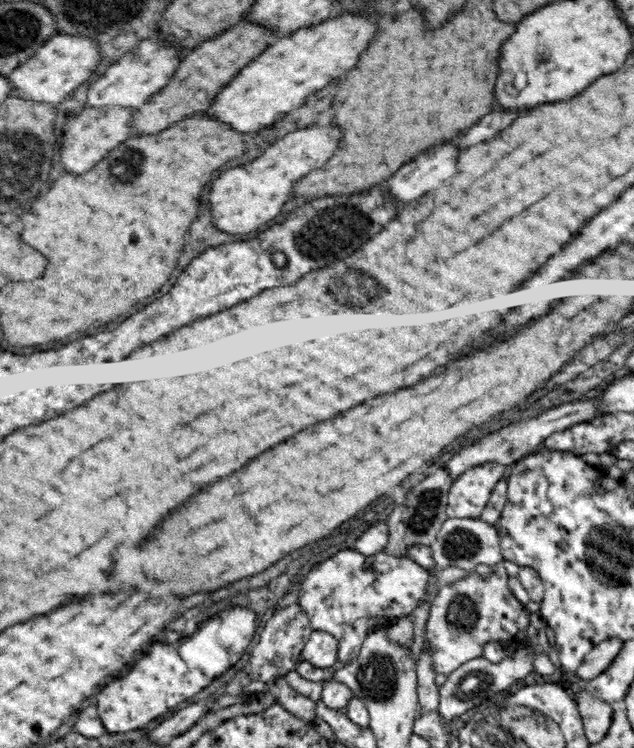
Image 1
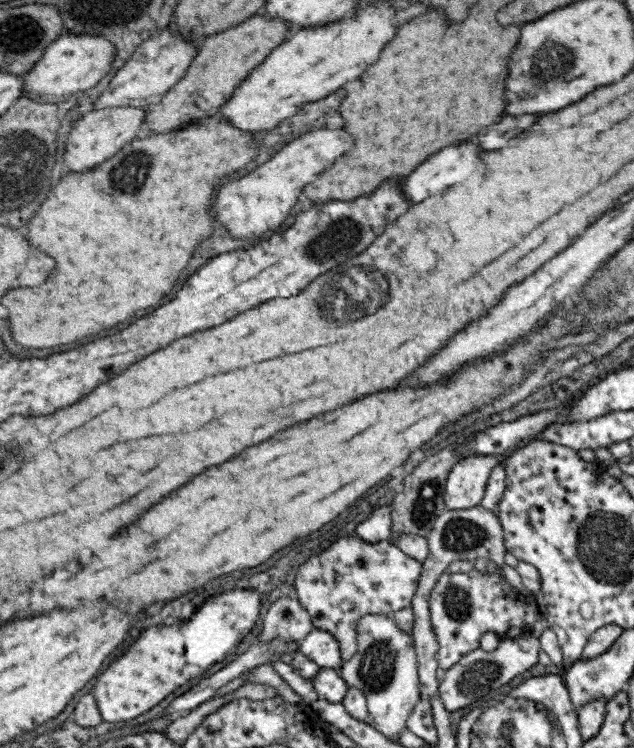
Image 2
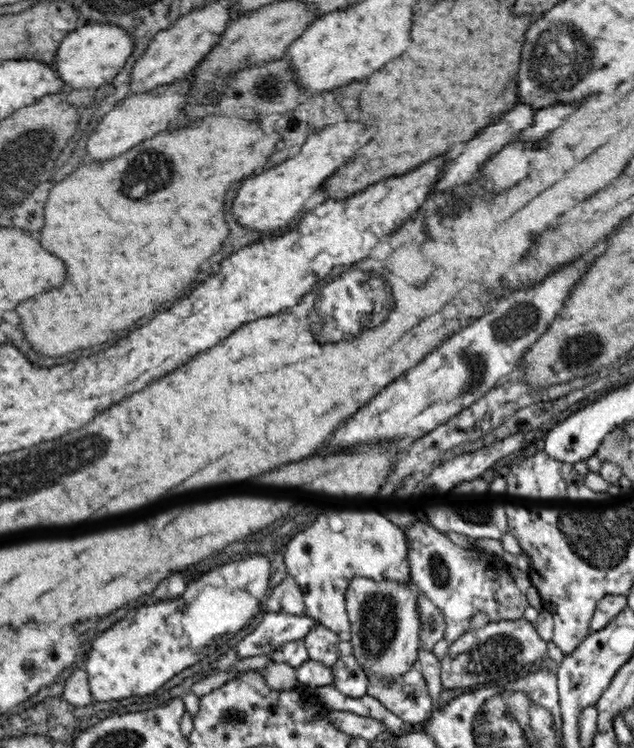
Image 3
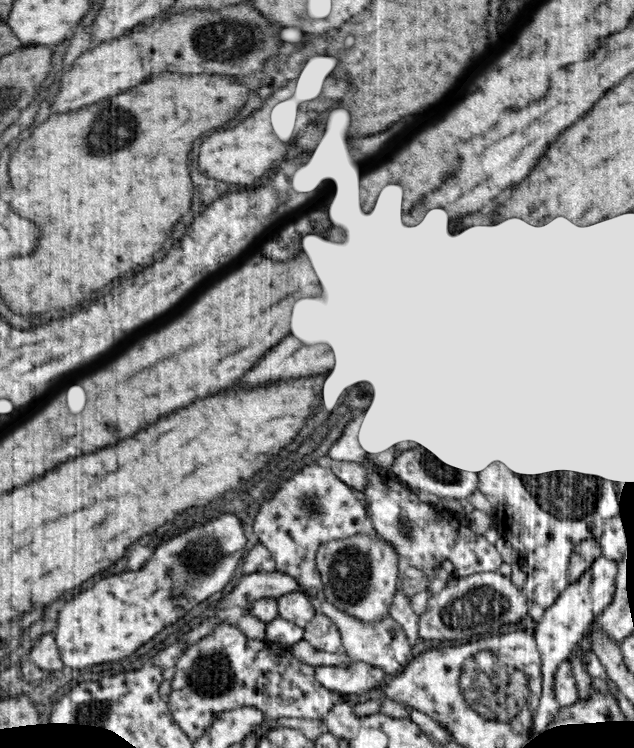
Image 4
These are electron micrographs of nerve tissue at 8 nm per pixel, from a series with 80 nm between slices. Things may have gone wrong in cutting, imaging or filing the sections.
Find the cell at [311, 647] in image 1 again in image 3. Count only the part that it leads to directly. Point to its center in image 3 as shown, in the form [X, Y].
[322, 645]

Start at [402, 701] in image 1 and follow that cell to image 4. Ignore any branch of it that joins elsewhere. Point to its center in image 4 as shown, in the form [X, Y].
[358, 574]

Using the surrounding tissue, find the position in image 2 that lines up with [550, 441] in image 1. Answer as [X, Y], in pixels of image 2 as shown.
[550, 437]

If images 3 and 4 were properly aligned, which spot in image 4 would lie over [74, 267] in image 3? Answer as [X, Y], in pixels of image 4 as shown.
[39, 232]

